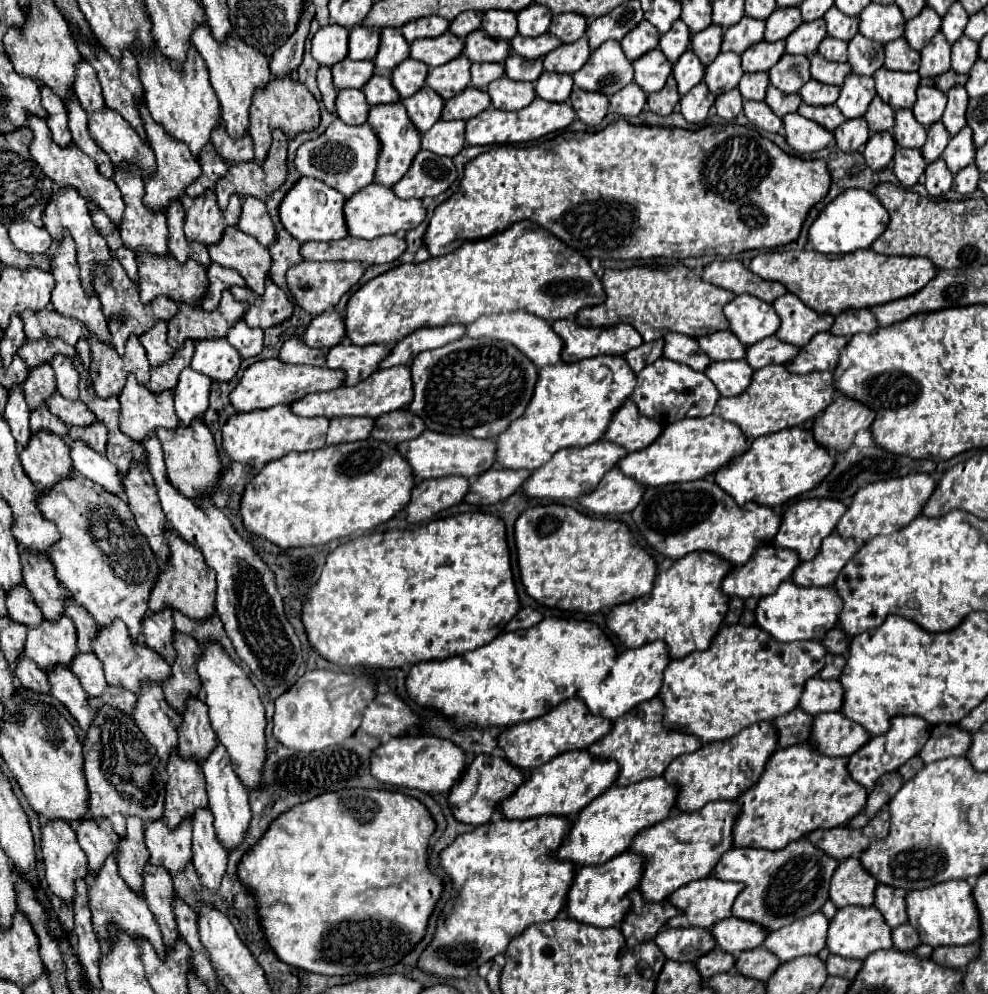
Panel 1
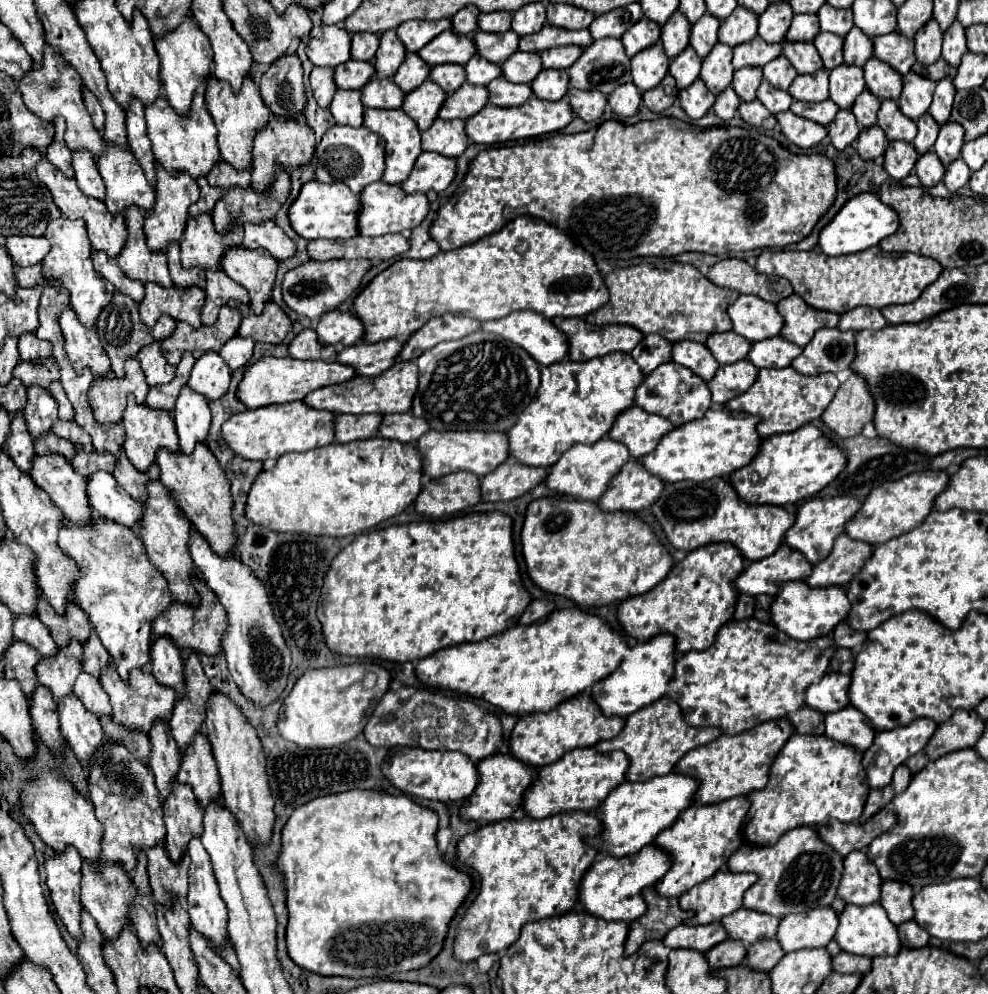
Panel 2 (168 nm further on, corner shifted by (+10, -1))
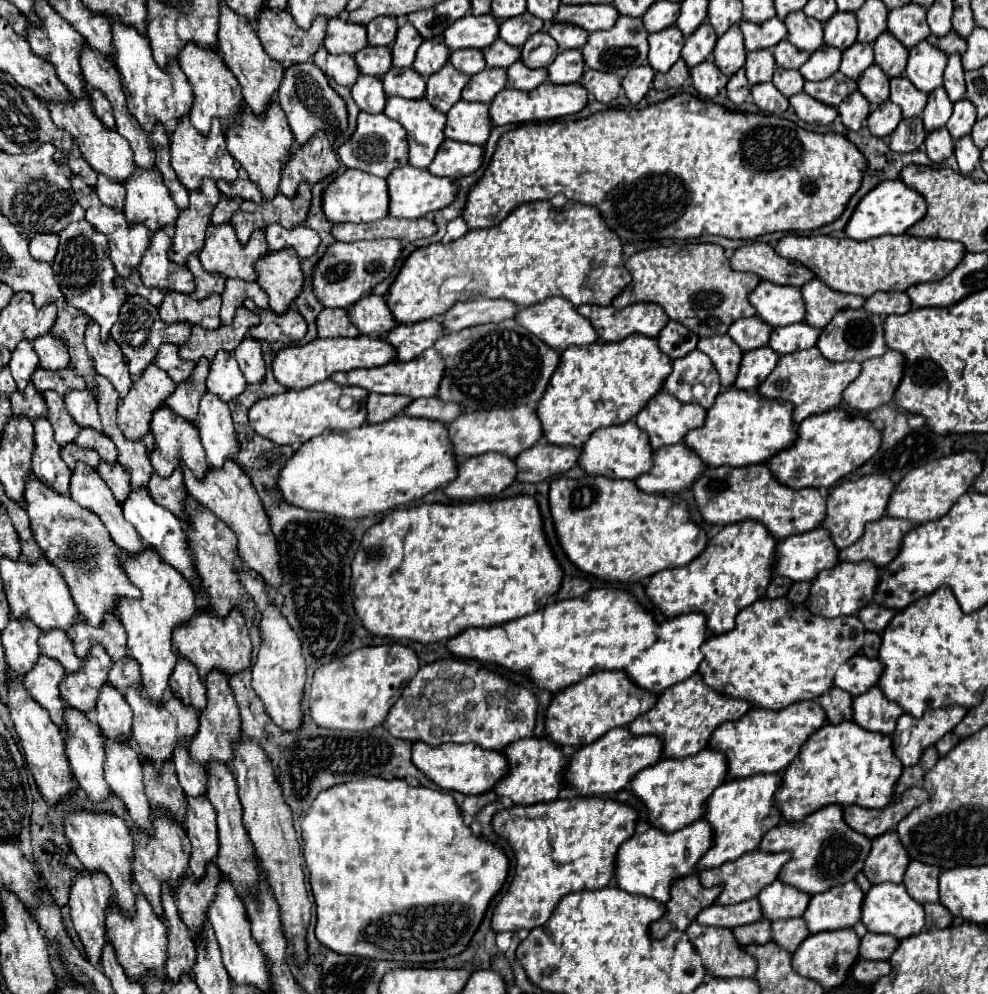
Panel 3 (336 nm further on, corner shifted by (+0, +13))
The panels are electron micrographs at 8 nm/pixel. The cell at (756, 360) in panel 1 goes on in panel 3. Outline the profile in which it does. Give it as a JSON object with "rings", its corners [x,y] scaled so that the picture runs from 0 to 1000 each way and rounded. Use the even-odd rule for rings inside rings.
{"rings":[[[809,324],[809,326],[799,326],[793,330],[784,330],[780,336],[780,344],[778,348],[786,354],[786,356],[801,356],[813,350],[823,350],[829,342],[829,336],[833,332],[831,330],[823,330],[817,324]]]}

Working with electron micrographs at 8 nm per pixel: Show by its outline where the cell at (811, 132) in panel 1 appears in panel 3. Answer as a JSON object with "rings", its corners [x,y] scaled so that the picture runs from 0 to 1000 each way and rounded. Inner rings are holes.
{"rings":[[[809,93],[809,95],[801,97],[799,103],[805,109],[807,117],[813,123],[817,123],[817,125],[833,125],[833,127],[837,127],[837,125],[841,125],[847,119],[847,111],[845,109],[821,99],[815,93]]]}

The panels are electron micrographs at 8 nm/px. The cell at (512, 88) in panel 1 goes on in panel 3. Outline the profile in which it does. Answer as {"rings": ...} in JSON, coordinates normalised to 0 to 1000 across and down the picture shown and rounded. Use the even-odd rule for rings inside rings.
{"rings":[[[527,60],[521,62],[519,66],[513,68],[513,87],[515,89],[523,89],[523,91],[539,91],[546,85],[550,85],[554,80],[554,68],[546,68],[546,70],[537,70],[533,68]]]}

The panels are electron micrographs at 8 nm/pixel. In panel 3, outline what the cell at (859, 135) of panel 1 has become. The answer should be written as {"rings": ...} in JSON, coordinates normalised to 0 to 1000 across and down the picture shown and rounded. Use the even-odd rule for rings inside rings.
{"rings":[[[867,91],[849,105],[849,117],[859,131],[869,131],[873,121],[880,117],[880,111],[880,103]]]}

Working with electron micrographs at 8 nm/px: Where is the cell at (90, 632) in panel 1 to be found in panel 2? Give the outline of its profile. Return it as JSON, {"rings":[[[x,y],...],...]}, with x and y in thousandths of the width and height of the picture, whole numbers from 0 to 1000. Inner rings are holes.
{"rings":[[[92,632],[90,642],[84,646],[84,674],[96,682],[100,682],[100,674],[102,670],[106,670],[110,666],[110,656],[104,652],[102,644],[96,638],[96,632]]]}

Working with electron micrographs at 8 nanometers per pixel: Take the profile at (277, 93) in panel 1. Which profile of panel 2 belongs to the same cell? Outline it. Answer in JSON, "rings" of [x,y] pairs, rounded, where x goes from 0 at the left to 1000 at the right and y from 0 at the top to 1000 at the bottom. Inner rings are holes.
{"rings":[[[274,117],[272,123],[260,131],[256,139],[256,163],[254,163],[254,187],[260,191],[268,191],[276,183],[276,171],[278,165],[286,165],[288,169],[307,167],[315,161],[319,149],[319,133],[309,123],[303,123],[299,119],[280,119]]]}

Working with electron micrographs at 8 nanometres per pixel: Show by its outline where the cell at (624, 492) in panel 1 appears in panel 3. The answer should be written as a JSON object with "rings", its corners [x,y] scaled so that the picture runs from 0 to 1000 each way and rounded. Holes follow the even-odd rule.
{"rings":[[[691,445],[661,455],[661,471],[643,485],[651,495],[689,495],[714,475],[712,463]]]}

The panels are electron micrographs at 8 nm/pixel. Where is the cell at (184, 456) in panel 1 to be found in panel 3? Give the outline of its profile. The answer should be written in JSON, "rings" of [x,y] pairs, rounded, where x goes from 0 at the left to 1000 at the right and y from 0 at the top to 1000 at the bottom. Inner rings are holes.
{"rings":[[[230,463],[226,473],[212,473],[207,483],[199,483],[193,473],[185,473],[187,477],[187,489],[189,495],[210,509],[224,525],[228,525],[240,539],[242,543],[242,559],[246,563],[246,569],[250,573],[260,575],[272,590],[282,590],[284,588],[284,571],[282,571],[282,553],[280,553],[280,543],[274,535],[272,521],[268,517],[268,511],[252,483],[252,479],[244,473],[244,469],[236,463]]]}

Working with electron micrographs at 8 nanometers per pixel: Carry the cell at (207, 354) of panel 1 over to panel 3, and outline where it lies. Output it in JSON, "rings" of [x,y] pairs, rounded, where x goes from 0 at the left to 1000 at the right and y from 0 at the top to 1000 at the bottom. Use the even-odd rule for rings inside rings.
{"rings":[[[224,352],[224,356],[218,358],[218,364],[214,364],[210,392],[222,398],[226,404],[234,404],[242,396],[246,396],[248,390],[250,390],[250,382],[246,380],[238,358]]]}

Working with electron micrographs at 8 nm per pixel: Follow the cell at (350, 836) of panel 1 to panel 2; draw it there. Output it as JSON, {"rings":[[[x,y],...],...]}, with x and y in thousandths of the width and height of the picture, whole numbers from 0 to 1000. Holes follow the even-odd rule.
{"rings":[[[353,795],[345,799],[333,799],[319,803],[305,813],[301,813],[295,823],[288,827],[284,835],[284,857],[280,861],[278,873],[284,877],[288,895],[290,895],[290,913],[293,913],[293,930],[288,938],[293,964],[307,976],[327,980],[327,982],[353,982],[353,984],[390,984],[398,978],[412,978],[430,972],[438,962],[444,960],[452,930],[459,924],[465,909],[477,895],[477,885],[473,879],[448,869],[446,859],[440,847],[442,837],[442,819],[434,813],[428,813],[414,805],[410,799],[396,801],[380,795]]]}

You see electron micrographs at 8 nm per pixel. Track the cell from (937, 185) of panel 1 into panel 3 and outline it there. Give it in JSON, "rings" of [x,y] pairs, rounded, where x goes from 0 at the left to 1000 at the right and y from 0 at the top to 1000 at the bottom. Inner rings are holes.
{"rings":[[[950,129],[950,131],[940,133],[936,139],[936,151],[938,151],[938,157],[948,165],[959,161],[965,155],[965,139],[961,131]]]}

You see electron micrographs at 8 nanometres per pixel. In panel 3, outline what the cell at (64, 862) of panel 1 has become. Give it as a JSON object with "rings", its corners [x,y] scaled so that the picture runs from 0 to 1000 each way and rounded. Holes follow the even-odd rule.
{"rings":[[[80,879],[72,891],[72,901],[70,901],[70,913],[72,913],[72,924],[76,930],[76,936],[84,948],[86,962],[92,972],[98,972],[102,968],[102,956],[108,950],[108,932],[106,932],[106,920],[116,907],[112,887],[106,879]]]}

